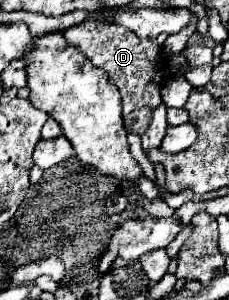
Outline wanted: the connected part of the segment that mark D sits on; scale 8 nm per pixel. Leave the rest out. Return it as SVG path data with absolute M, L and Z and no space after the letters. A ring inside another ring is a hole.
M85 20L77 26L67 28L63 32L71 46L77 46L95 66L103 68L111 82L119 88L123 100L123 122L127 132L143 134L151 124L153 110L161 104L161 84L155 84L159 70L169 72L168 60L163 57L163 50L155 40L139 38L131 30L121 26L111 26L109 22Z

